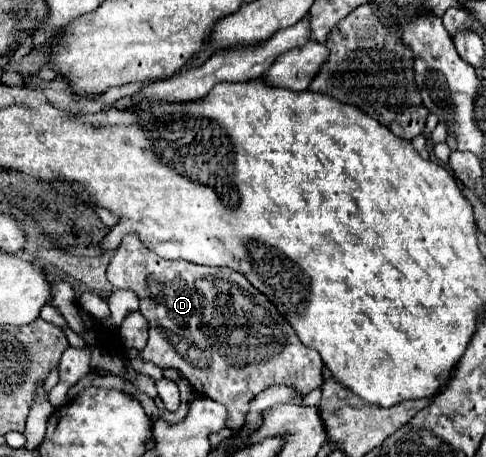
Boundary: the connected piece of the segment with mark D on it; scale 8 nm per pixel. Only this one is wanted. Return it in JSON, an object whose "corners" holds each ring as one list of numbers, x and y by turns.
{"corners":[[126,235,108,263,108,281,114,285,114,289,134,291,140,297,140,313,150,323,148,345,142,351,126,349,126,357,142,357,160,369,178,369,198,395,210,397,228,409,226,427,232,431,242,427,246,407,250,407,250,399,254,399,254,395,260,391,272,385,286,385,294,387,294,391,300,395,308,395,324,381,324,365,320,355,300,343,286,319,256,287,252,287,242,273,224,267,196,265,190,261,166,261,146,249,138,235]]}

